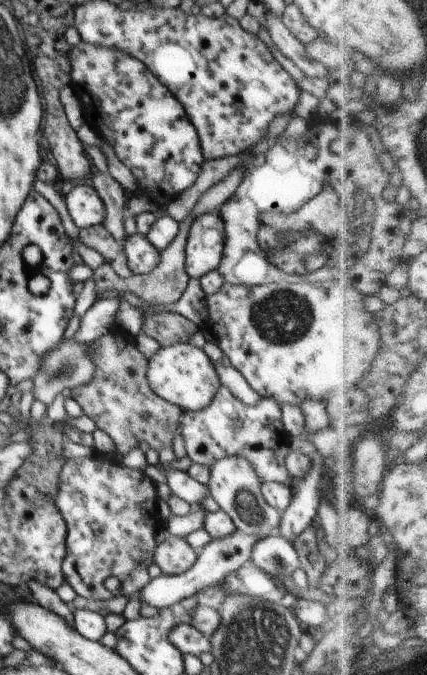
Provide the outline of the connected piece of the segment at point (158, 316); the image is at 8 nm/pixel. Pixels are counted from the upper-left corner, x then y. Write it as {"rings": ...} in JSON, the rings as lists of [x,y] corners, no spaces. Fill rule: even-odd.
{"rings":[[[156,307],[154,312],[143,318],[142,333],[152,337],[161,347],[189,343],[197,331],[194,322],[188,321],[179,313],[165,311],[161,307]]]}

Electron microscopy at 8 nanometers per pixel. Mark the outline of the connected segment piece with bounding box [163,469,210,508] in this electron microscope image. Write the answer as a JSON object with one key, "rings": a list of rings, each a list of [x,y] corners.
{"rings":[[[164,469],[164,478],[175,496],[197,508],[209,494],[208,486],[193,480],[186,471],[181,469]]]}

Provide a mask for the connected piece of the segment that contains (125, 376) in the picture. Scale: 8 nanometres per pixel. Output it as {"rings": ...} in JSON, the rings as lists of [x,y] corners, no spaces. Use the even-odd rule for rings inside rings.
{"rings":[[[108,332],[88,345],[93,348],[91,352],[96,352],[96,371],[92,381],[72,389],[71,396],[82,407],[84,415],[110,436],[116,451],[123,456],[139,447],[141,442],[148,443],[150,449],[158,452],[172,447],[174,433],[184,413],[178,406],[151,392],[146,377],[148,360],[137,350],[134,339],[124,338],[122,334],[112,336]]]}

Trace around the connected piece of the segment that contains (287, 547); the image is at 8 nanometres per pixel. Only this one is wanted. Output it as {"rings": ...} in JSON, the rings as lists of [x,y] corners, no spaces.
{"rings":[[[277,533],[256,542],[249,563],[272,576],[286,594],[289,591],[284,584],[284,578],[300,568],[299,557],[292,542]]]}

